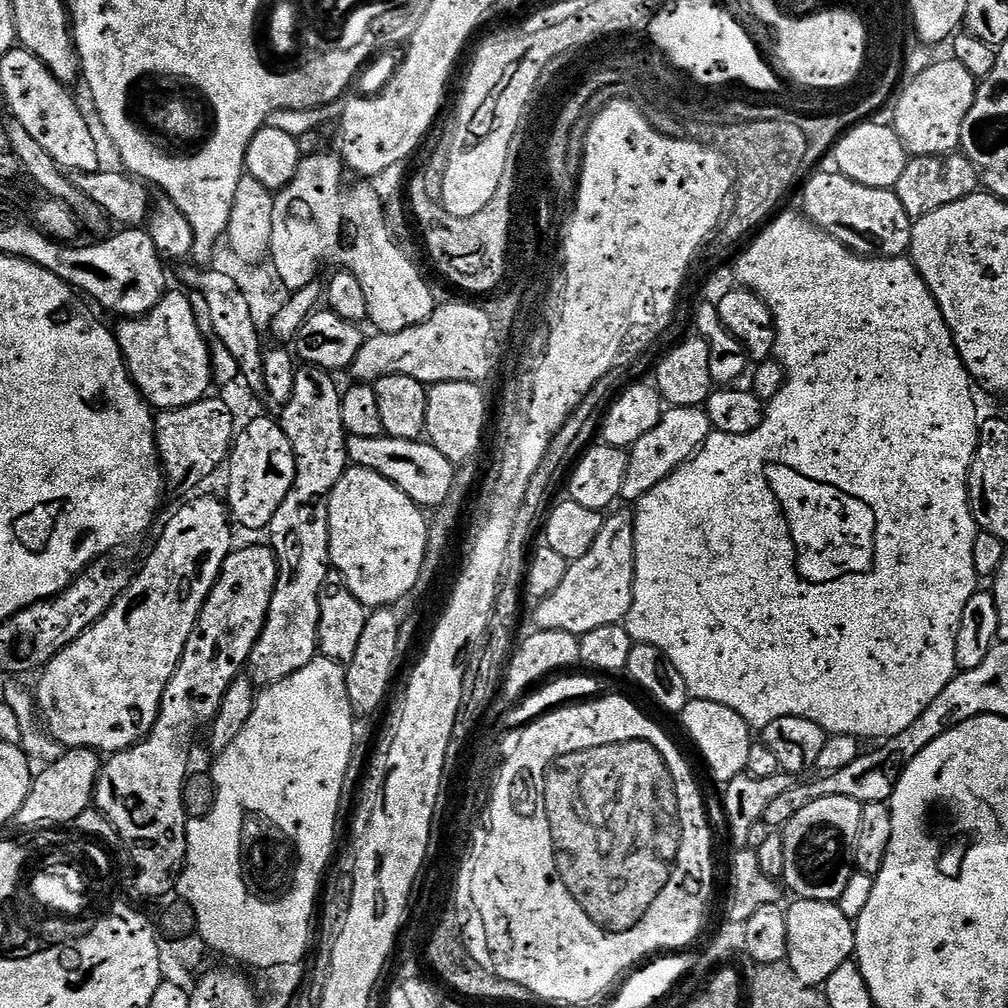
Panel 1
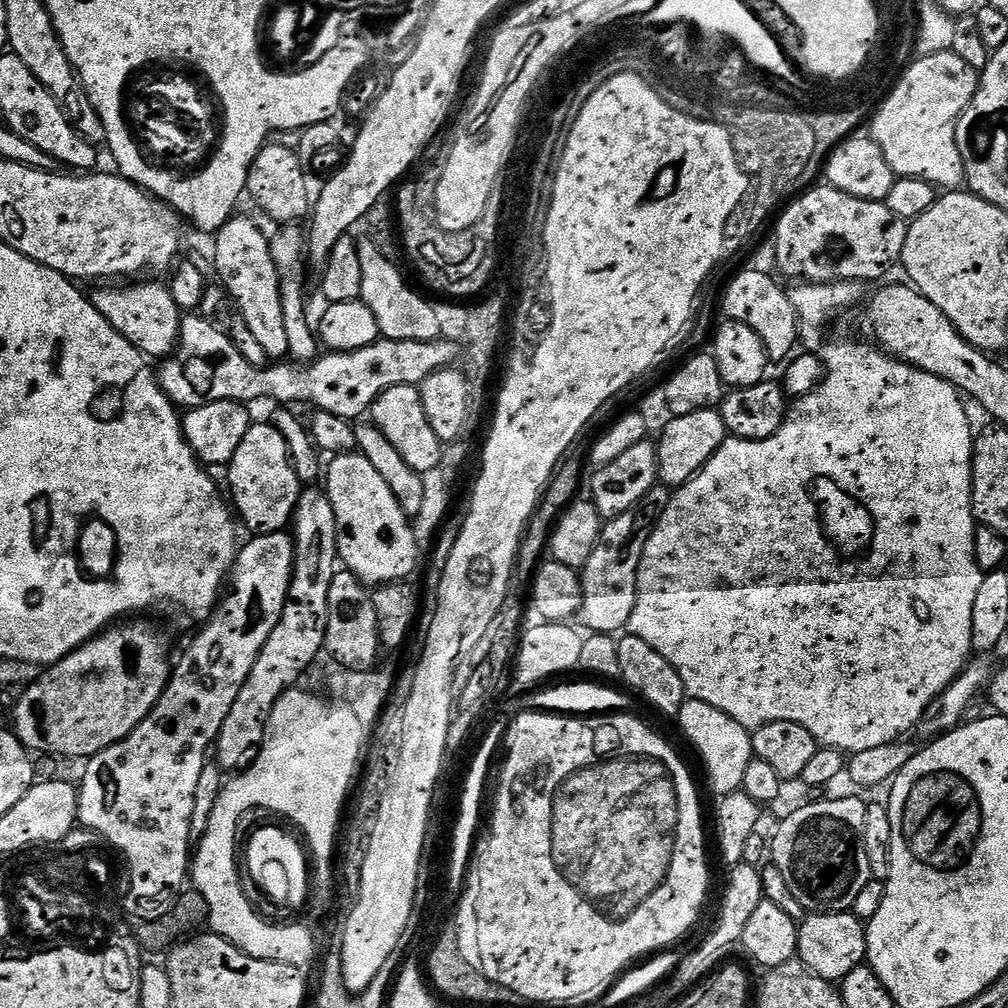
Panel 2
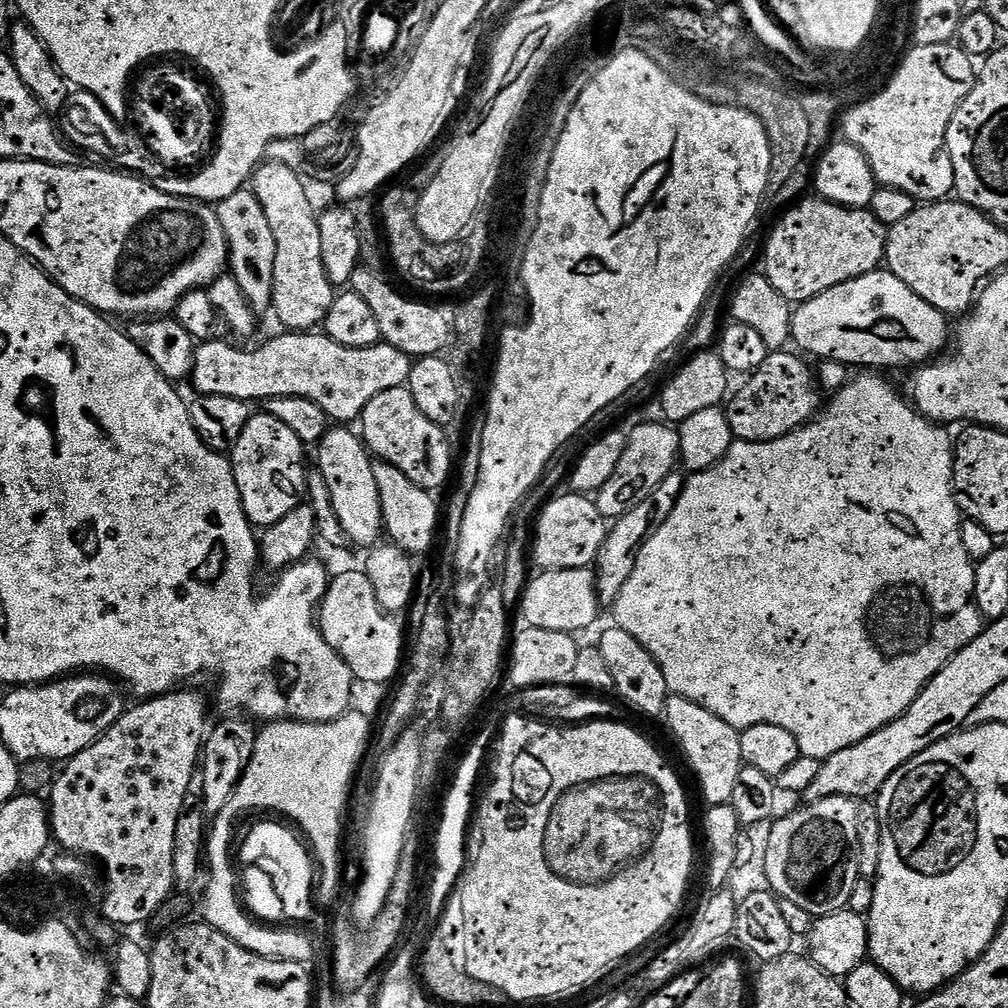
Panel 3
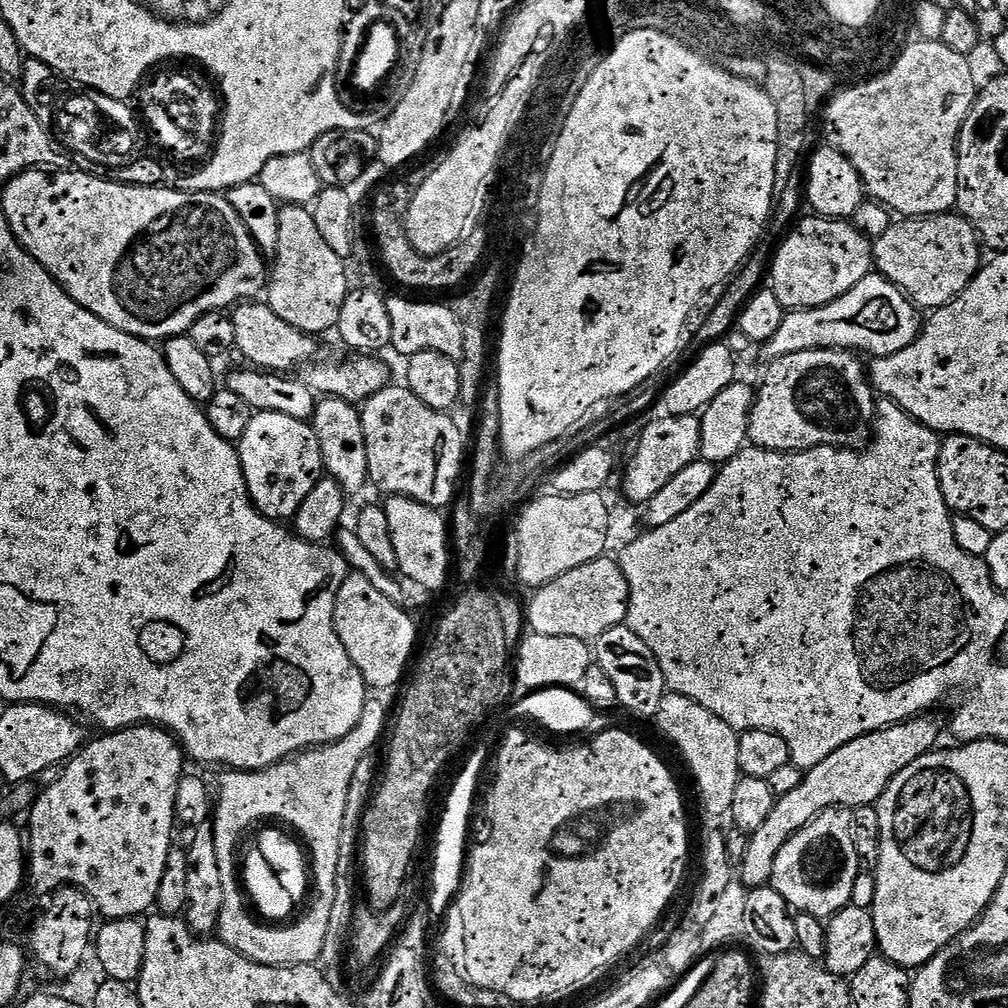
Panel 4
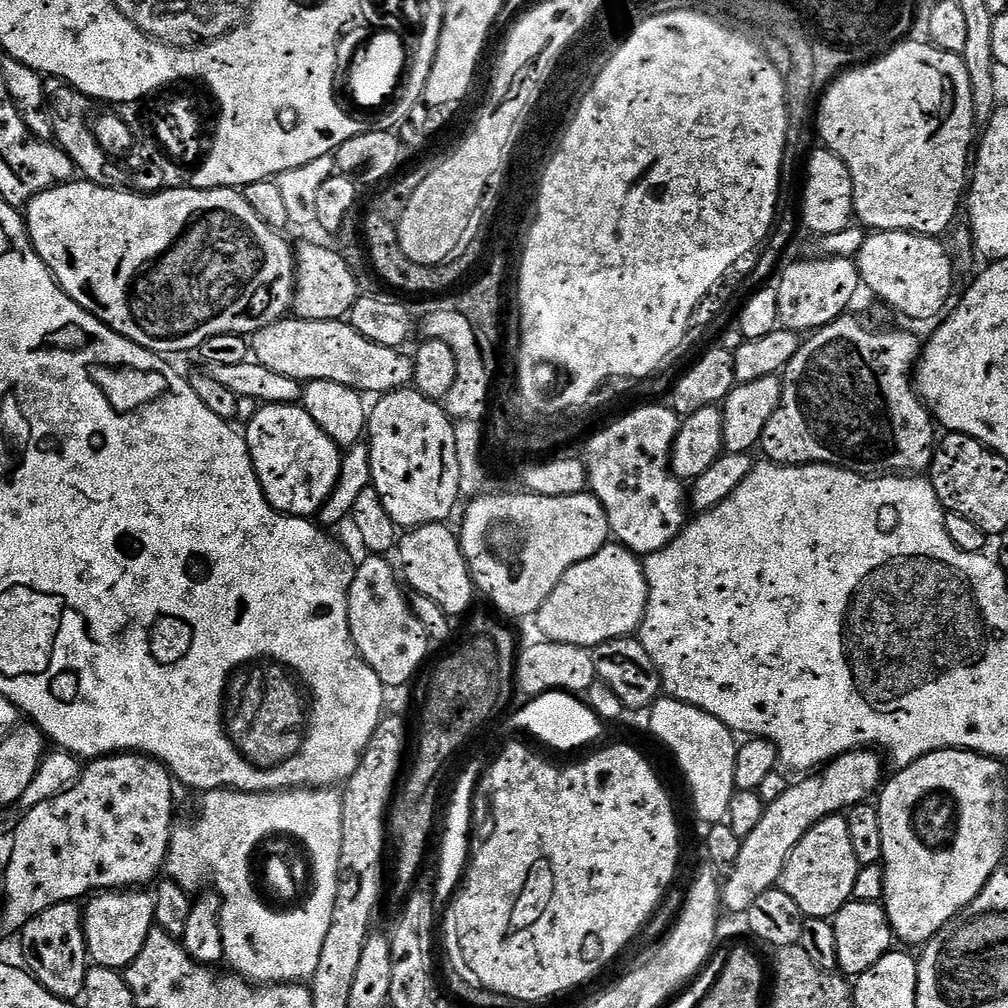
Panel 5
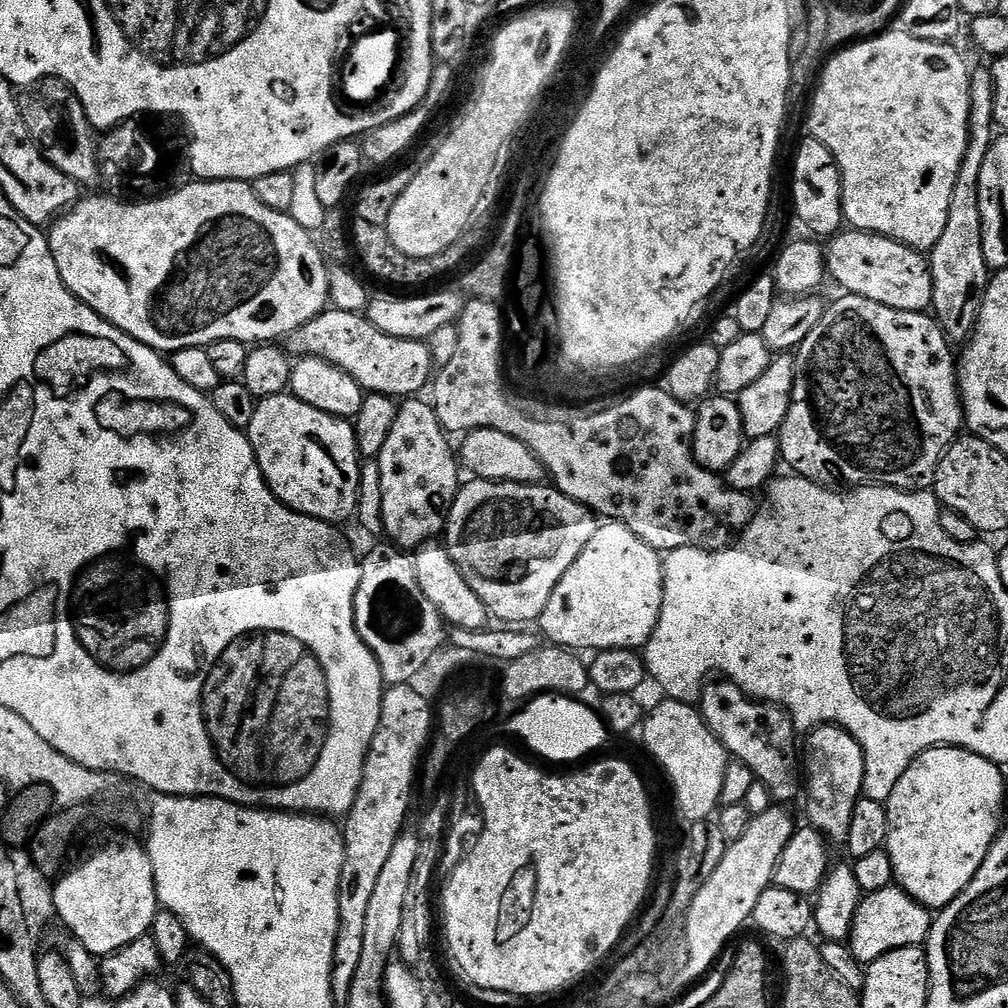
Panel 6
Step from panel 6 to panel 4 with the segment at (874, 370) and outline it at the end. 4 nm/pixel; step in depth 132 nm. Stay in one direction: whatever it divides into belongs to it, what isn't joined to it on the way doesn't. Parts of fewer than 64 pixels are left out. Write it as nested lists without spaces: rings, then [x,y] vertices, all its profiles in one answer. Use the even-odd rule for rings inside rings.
[[[815,348],[801,352],[787,352],[782,358],[771,361],[764,372],[764,381],[760,388],[755,389],[752,402],[752,413],[748,423],[748,444],[754,448],[763,448],[766,452],[805,452],[825,444],[831,448],[847,448],[849,450],[863,450],[868,447],[874,436],[874,421],[878,416],[878,396],[872,387],[869,373],[866,371],[865,361],[855,352],[846,352],[842,348]]]

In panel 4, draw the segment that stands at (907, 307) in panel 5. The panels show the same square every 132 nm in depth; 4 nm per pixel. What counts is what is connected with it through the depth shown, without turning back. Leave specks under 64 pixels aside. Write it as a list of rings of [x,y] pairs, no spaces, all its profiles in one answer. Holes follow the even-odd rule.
[[[959,214],[904,218],[875,241],[874,268],[907,293],[913,304],[935,310],[951,304],[980,271],[980,248],[982,241],[974,225]]]

